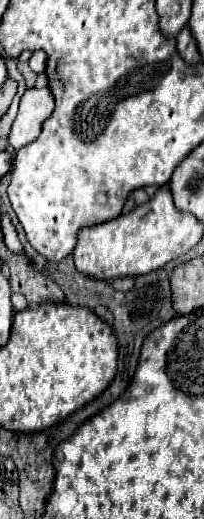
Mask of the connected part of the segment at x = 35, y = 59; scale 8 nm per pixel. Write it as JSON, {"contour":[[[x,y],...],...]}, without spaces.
{"contour":[[[36,51],[30,57],[30,67],[34,73],[44,73],[46,71],[46,53],[44,51]]]}

